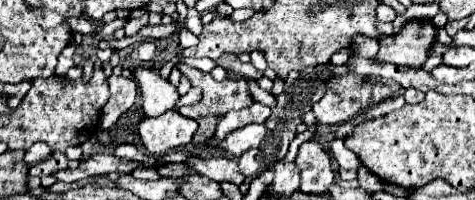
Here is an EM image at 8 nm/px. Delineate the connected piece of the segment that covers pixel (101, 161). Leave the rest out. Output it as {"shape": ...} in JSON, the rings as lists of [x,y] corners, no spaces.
{"shape":[[[101,150],[101,152],[93,154],[91,158],[87,158],[85,162],[81,162],[79,168],[75,168],[75,170],[69,170],[69,168],[59,170],[53,176],[59,182],[77,182],[77,180],[89,178],[93,174],[109,174],[109,172],[131,174],[139,166],[143,166],[143,164],[137,164],[137,162],[131,162],[131,160],[125,160],[125,158],[117,158],[117,156],[111,156],[109,152]]]}

